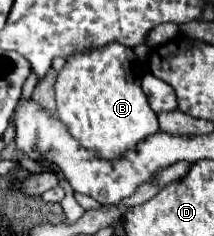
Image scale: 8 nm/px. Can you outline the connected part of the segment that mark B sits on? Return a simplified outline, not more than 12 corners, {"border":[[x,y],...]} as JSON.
{"border":[[133,48],[67,60],[57,114],[113,162],[159,132]]}

